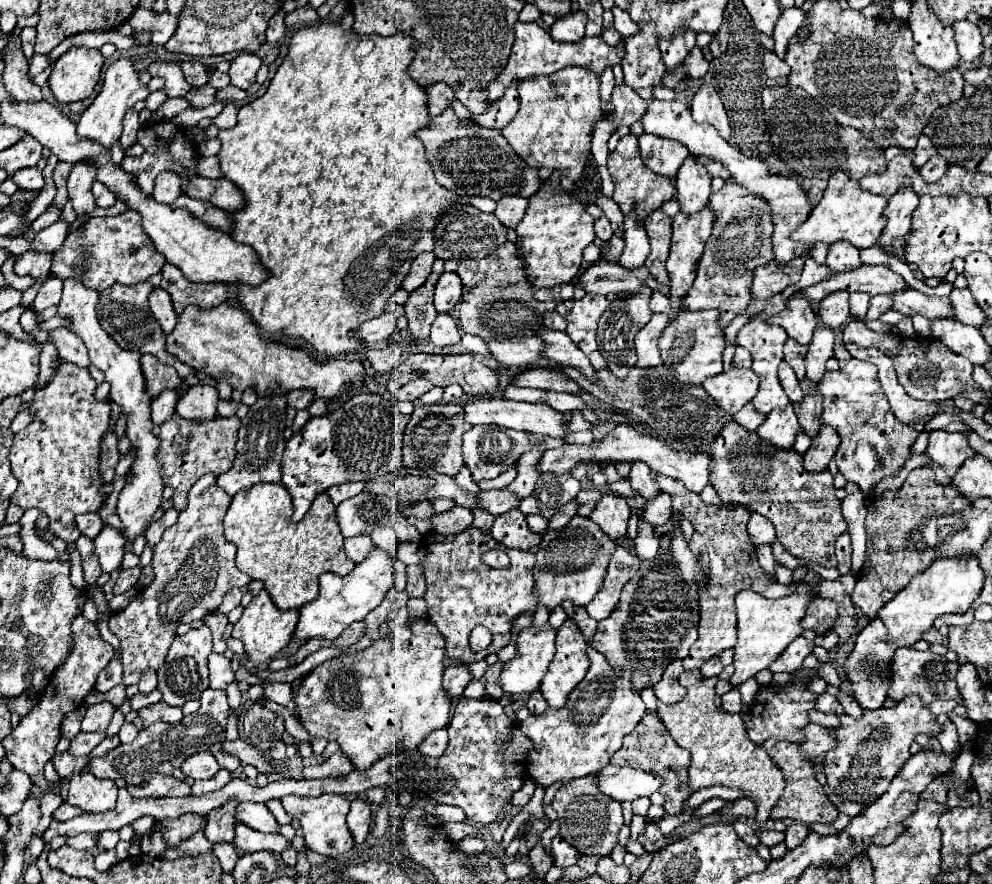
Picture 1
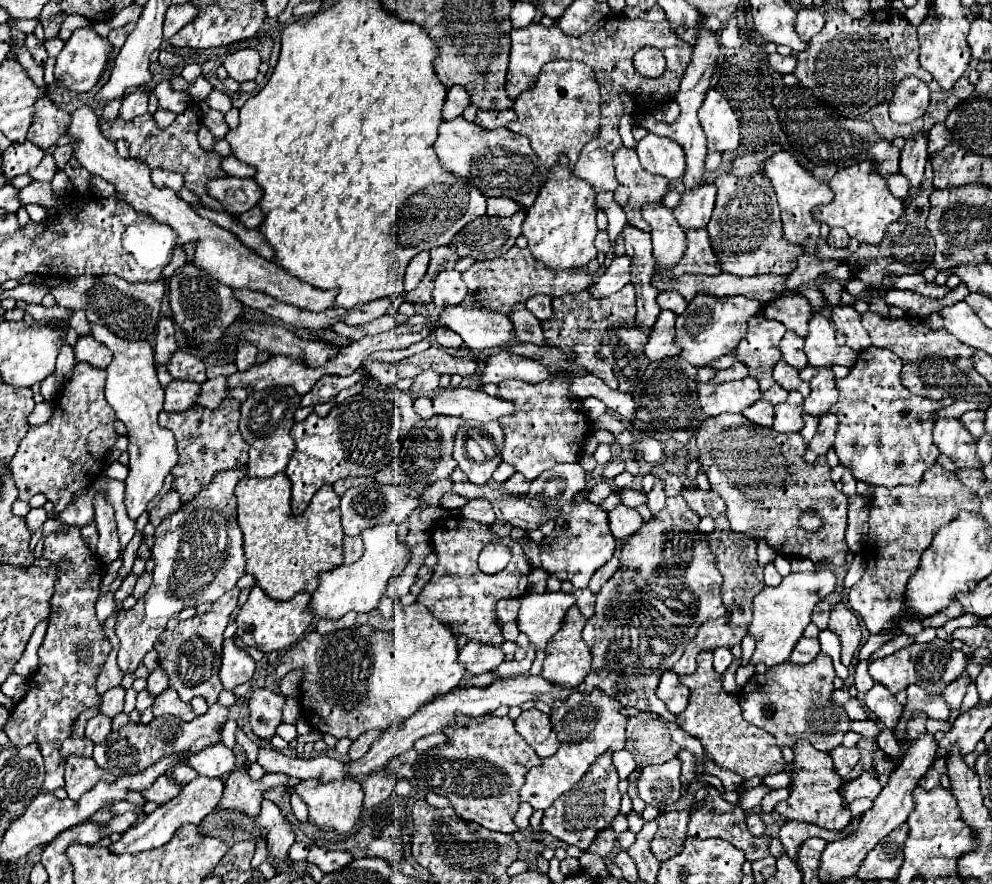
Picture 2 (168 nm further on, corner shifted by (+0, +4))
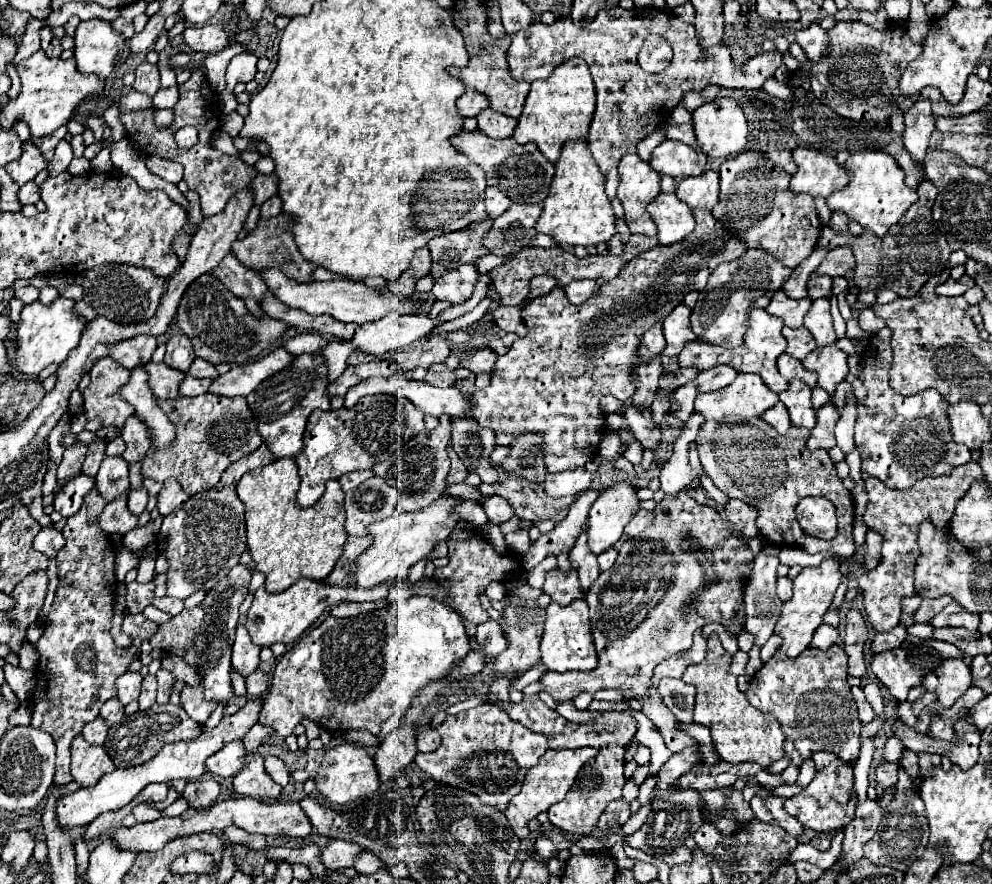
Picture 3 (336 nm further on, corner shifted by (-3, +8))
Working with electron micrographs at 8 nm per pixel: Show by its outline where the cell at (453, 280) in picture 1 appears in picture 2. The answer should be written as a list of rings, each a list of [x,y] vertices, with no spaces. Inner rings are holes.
[[[452,269],[452,271],[442,271],[436,277],[432,297],[434,297],[434,303],[438,307],[448,307],[448,305],[462,303],[466,293],[468,293],[466,283],[462,281],[460,273],[456,269]]]

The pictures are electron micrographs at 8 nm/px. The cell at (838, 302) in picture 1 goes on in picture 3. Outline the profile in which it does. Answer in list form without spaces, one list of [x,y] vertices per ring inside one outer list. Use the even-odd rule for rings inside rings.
[[[811,273],[809,281],[807,281],[807,293],[809,297],[815,301],[819,297],[831,297],[831,277],[827,275],[819,275],[819,273]]]

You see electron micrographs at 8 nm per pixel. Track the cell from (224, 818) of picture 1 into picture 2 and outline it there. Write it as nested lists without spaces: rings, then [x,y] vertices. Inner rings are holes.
[[[244,767],[238,771],[232,771],[230,777],[226,779],[224,785],[224,795],[216,811],[240,811],[248,817],[256,817],[260,813],[260,803],[262,803],[262,793],[270,787],[276,787],[282,783],[254,783]]]

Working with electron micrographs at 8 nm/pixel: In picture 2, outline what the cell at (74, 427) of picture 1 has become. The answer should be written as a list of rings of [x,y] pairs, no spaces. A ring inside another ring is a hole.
[[[86,363],[74,365],[72,377],[56,395],[50,421],[30,427],[10,461],[16,487],[20,489],[18,499],[24,501],[24,497],[42,493],[54,503],[54,515],[58,519],[72,497],[80,489],[92,485],[92,479],[98,479],[100,469],[106,469],[106,453],[118,435],[114,431],[114,411],[104,399],[104,383],[106,369],[96,369]]]

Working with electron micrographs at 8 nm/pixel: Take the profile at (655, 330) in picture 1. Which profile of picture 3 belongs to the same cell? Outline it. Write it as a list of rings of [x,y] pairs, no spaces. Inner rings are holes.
[[[679,305],[665,317],[663,335],[665,335],[667,347],[663,355],[679,355],[683,345],[695,339],[695,333],[689,327],[689,315],[691,315],[691,309],[685,305]]]

